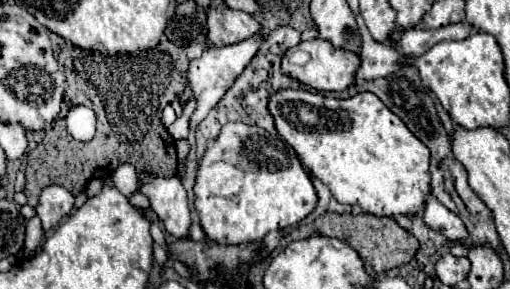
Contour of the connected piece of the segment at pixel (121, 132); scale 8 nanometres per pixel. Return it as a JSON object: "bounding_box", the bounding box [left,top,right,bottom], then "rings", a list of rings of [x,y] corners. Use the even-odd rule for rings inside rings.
{"bounding_box":[25,39,189,207],"rings":[[[163,39],[157,49],[139,55],[99,55],[67,45],[59,53],[65,67],[67,87],[65,99],[71,105],[91,107],[97,115],[97,133],[91,141],[75,141],[65,129],[57,137],[43,139],[27,155],[27,185],[25,195],[31,207],[37,205],[39,193],[49,185],[61,185],[71,195],[79,195],[89,179],[103,173],[107,177],[119,163],[131,163],[135,171],[173,177],[177,173],[175,139],[167,133],[159,115],[185,89],[185,71],[189,67],[185,47],[177,47]],[[125,77],[125,81],[123,81]]]}

